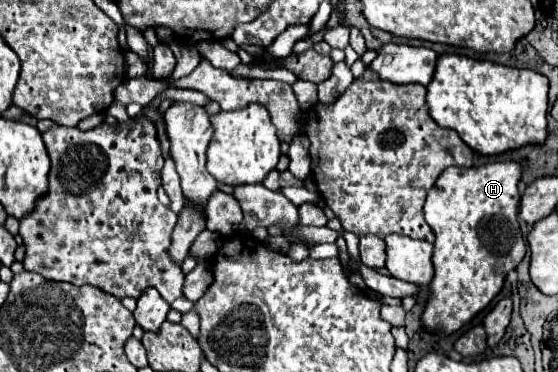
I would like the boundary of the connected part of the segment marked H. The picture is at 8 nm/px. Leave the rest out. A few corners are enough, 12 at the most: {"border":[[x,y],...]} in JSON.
{"border":[[521,164],[447,168],[423,330],[455,334],[525,256]]}

